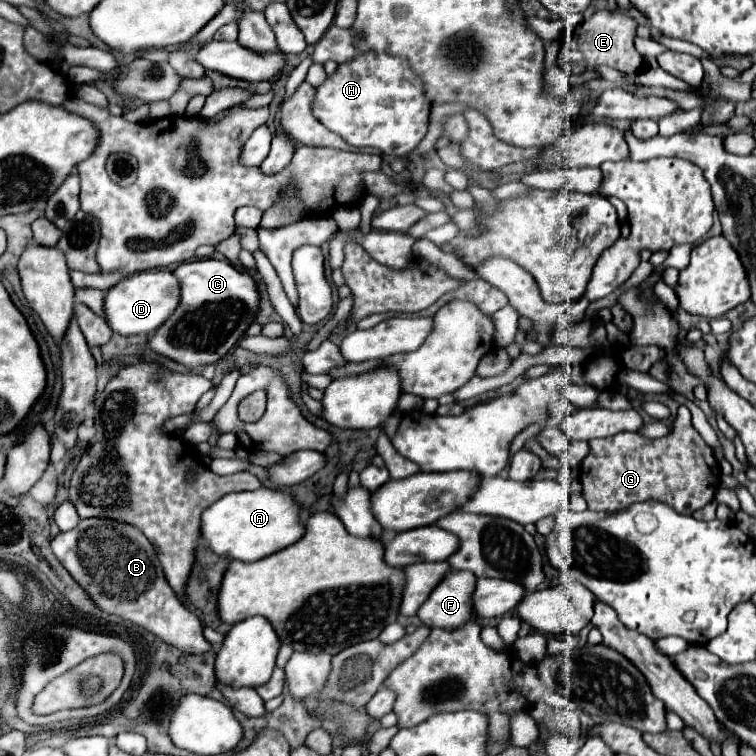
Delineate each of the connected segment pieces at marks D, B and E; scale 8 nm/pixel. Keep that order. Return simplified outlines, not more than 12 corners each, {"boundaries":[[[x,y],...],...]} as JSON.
{"boundaries":[[[171,269],[111,287],[105,319],[119,335],[155,333],[179,305]],[[83,519],[51,549],[103,613],[211,649],[153,545]],[[595,11],[573,31],[565,55],[583,69],[643,71],[637,21]]]}

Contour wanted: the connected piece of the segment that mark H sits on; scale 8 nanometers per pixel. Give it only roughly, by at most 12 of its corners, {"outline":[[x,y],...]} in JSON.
{"outline":[[367,53],[317,87],[313,115],[353,147],[405,157],[429,101],[409,63]]}

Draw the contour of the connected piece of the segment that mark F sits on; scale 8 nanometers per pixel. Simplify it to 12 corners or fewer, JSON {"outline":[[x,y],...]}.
{"outline":[[451,571],[417,611],[427,627],[473,617],[477,579]]}

